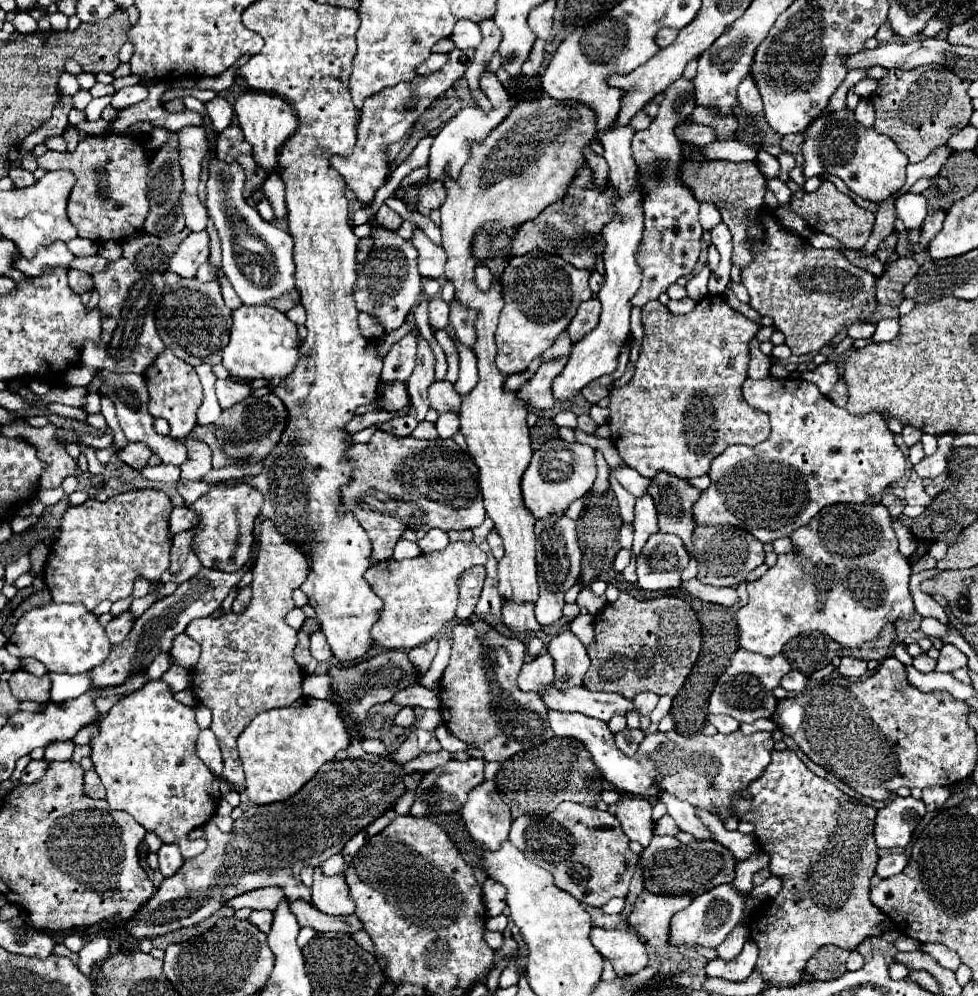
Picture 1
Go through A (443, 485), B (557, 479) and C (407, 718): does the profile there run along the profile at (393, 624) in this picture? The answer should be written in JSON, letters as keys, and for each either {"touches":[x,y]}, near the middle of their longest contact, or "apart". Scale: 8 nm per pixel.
{"A":{"touches":[381,560]},"B":"apart","C":"apart"}

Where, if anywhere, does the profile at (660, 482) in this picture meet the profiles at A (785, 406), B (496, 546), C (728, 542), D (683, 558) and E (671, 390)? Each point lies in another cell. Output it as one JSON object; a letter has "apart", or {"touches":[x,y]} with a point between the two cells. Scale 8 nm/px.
{"A":{"touches":[692,510]},"B":"apart","C":{"touches":[691,541]},"D":{"touches":[680,538]},"E":{"touches":[669,473]}}

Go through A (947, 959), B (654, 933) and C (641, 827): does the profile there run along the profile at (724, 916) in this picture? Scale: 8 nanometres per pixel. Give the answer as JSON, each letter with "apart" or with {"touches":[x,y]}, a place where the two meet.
{"A":"apart","B":{"touches":[670,921]},"C":"apart"}

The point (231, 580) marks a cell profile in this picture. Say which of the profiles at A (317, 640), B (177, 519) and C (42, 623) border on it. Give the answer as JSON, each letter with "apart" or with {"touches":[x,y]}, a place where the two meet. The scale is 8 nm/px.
{"A":"apart","B":"apart","C":{"touches":[102,661]}}

